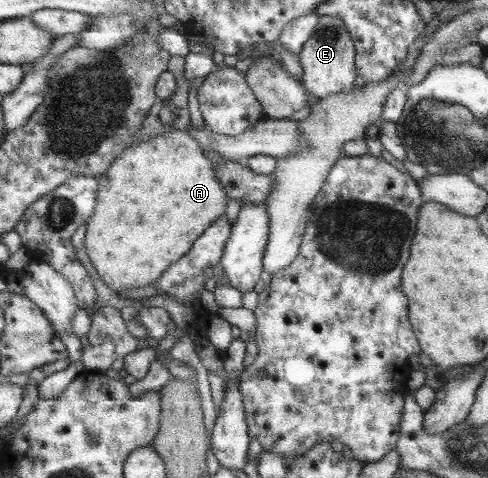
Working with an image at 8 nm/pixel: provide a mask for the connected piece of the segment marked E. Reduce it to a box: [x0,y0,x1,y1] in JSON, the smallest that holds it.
[297,16,357,99]

